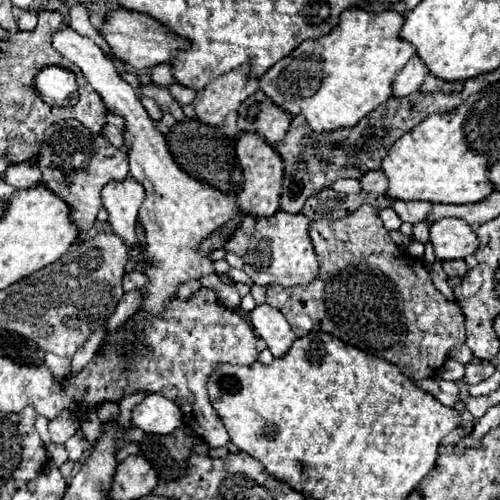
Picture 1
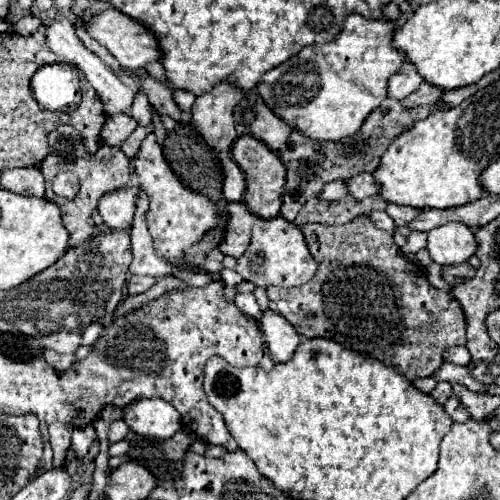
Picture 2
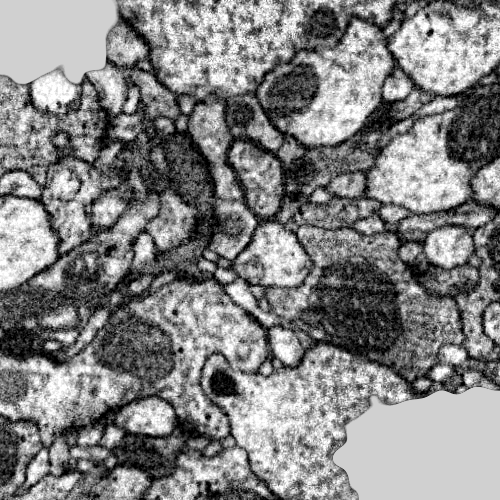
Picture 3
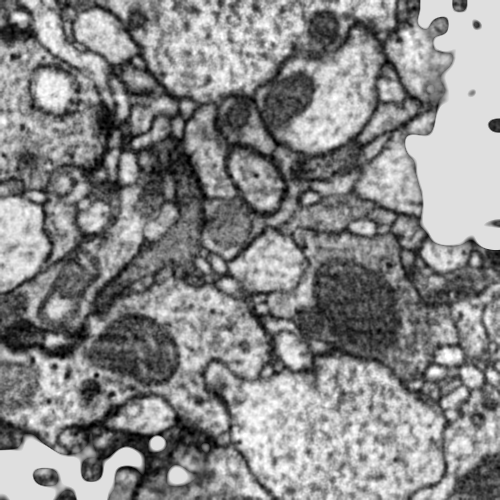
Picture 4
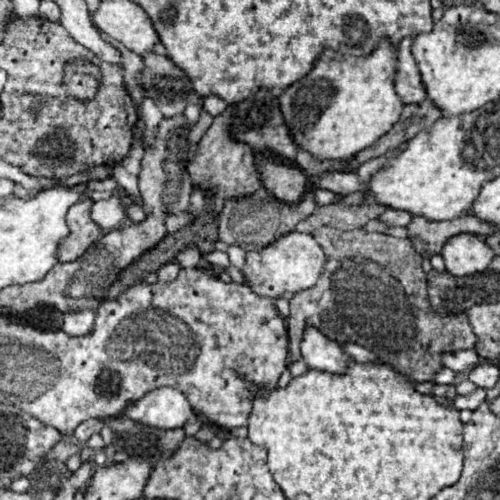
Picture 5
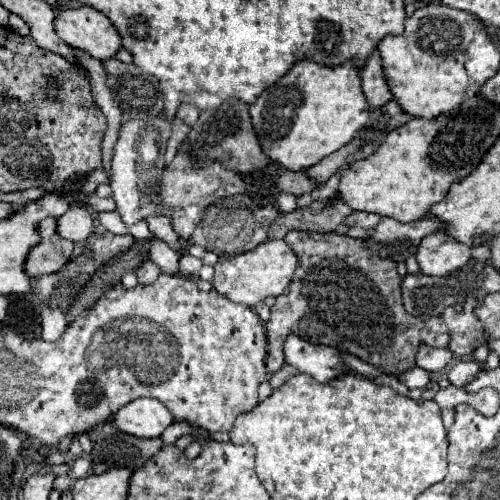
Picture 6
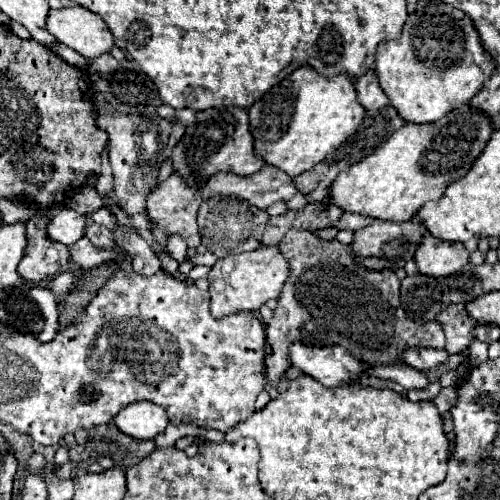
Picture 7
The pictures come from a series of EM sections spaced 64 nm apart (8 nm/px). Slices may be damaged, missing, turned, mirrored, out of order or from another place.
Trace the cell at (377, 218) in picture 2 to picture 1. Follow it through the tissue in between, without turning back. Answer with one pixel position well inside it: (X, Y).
(391, 221)

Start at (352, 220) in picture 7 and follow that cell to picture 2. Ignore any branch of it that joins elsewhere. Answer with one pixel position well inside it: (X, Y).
(403, 215)

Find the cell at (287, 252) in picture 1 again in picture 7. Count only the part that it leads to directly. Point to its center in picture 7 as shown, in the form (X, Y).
(244, 282)

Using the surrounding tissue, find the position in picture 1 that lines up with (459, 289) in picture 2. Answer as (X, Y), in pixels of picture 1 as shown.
(458, 288)

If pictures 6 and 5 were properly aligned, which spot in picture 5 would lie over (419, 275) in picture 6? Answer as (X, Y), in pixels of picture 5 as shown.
(441, 276)

